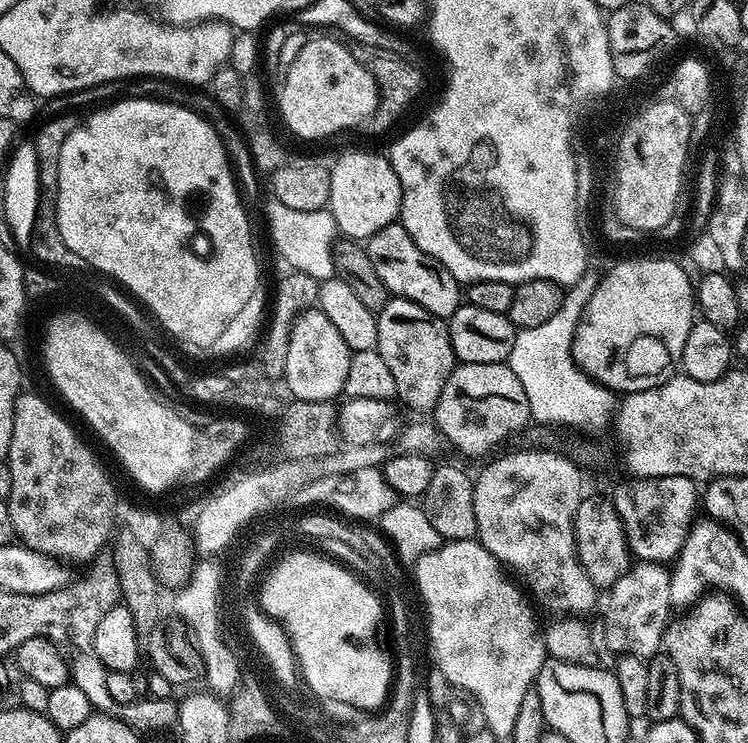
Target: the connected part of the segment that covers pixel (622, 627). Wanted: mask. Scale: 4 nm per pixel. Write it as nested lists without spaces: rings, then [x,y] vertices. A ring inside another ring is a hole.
[[[636,562],[629,567],[626,574],[622,574],[622,578],[618,578],[618,582],[614,582],[614,586],[607,593],[608,609],[604,612],[604,640],[602,636],[602,644],[612,651],[616,656],[633,656],[639,660],[649,661],[653,656],[661,651],[664,642],[664,632],[668,629],[670,623],[670,615],[673,611],[670,602],[670,578],[671,571],[663,564],[651,564]]]

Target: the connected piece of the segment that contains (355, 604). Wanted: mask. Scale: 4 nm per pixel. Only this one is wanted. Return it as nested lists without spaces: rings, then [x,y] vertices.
[[[311,556],[289,558],[272,580],[259,589],[261,609],[273,620],[279,621],[292,646],[299,675],[314,694],[322,699],[349,703],[363,712],[375,713],[384,704],[386,666],[374,642],[370,642],[370,629],[376,628],[376,606],[382,600],[367,583],[347,580],[343,573],[322,562],[313,562]]]

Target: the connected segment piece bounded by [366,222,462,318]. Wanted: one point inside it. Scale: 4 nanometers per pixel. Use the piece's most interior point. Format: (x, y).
(407, 271)

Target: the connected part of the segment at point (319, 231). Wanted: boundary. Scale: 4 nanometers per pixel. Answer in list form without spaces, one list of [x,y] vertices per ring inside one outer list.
[[[267,193],[264,200],[264,214],[272,244],[291,271],[310,274],[316,280],[328,280],[335,275],[335,247],[338,229],[331,212],[304,211],[283,205],[276,195]]]

